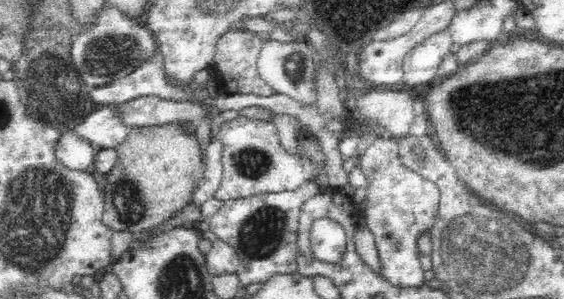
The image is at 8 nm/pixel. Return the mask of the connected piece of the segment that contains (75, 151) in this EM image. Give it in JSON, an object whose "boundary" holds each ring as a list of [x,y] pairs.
{"boundary":[[[72,130],[62,132],[59,142],[55,144],[55,155],[64,166],[79,171],[90,171],[95,160],[92,143],[72,134]]]}

